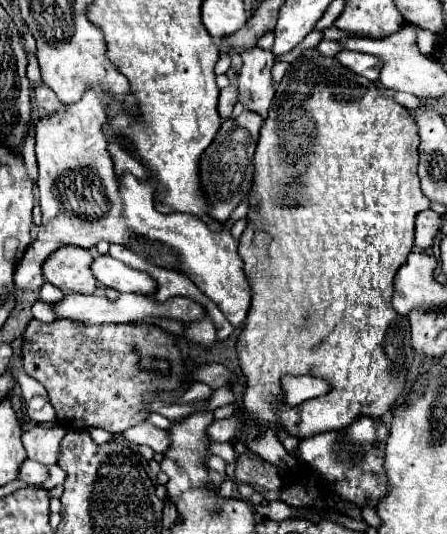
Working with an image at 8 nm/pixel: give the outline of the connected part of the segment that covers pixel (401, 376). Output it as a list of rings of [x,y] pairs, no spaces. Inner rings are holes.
[[[308,49],[298,57],[290,71],[284,75],[284,79],[276,87],[276,97],[270,107],[270,115],[264,121],[260,129],[258,147],[254,153],[254,185],[250,191],[252,209],[248,213],[250,225],[256,225],[256,229],[264,231],[270,237],[268,243],[268,257],[266,265],[258,265],[258,261],[244,261],[244,269],[264,271],[266,277],[246,277],[248,285],[252,289],[252,303],[246,315],[246,323],[242,327],[242,333],[236,343],[238,359],[242,373],[246,377],[246,393],[244,393],[244,409],[246,415],[252,417],[256,427],[256,437],[262,437],[266,431],[274,431],[276,435],[280,431],[286,431],[292,437],[304,439],[310,435],[326,433],[326,431],[342,431],[350,423],[354,423],[360,417],[372,417],[380,419],[384,413],[392,411],[396,401],[404,395],[406,389],[406,373],[414,361],[414,353],[410,347],[410,325],[408,317],[396,313],[392,309],[392,293],[394,293],[394,277],[400,269],[400,265],[406,261],[406,255],[414,247],[414,219],[420,211],[430,207],[430,201],[426,201],[426,195],[420,189],[420,181],[416,175],[418,167],[418,127],[416,121],[408,115],[408,109],[398,105],[392,97],[384,97],[378,93],[376,83],[368,81],[366,77],[358,77],[352,71],[344,69],[338,61],[332,57],[320,57],[316,49]],[[282,375],[314,375],[330,383],[330,391],[326,395],[308,399],[300,405],[288,405],[284,401],[282,391]]]

